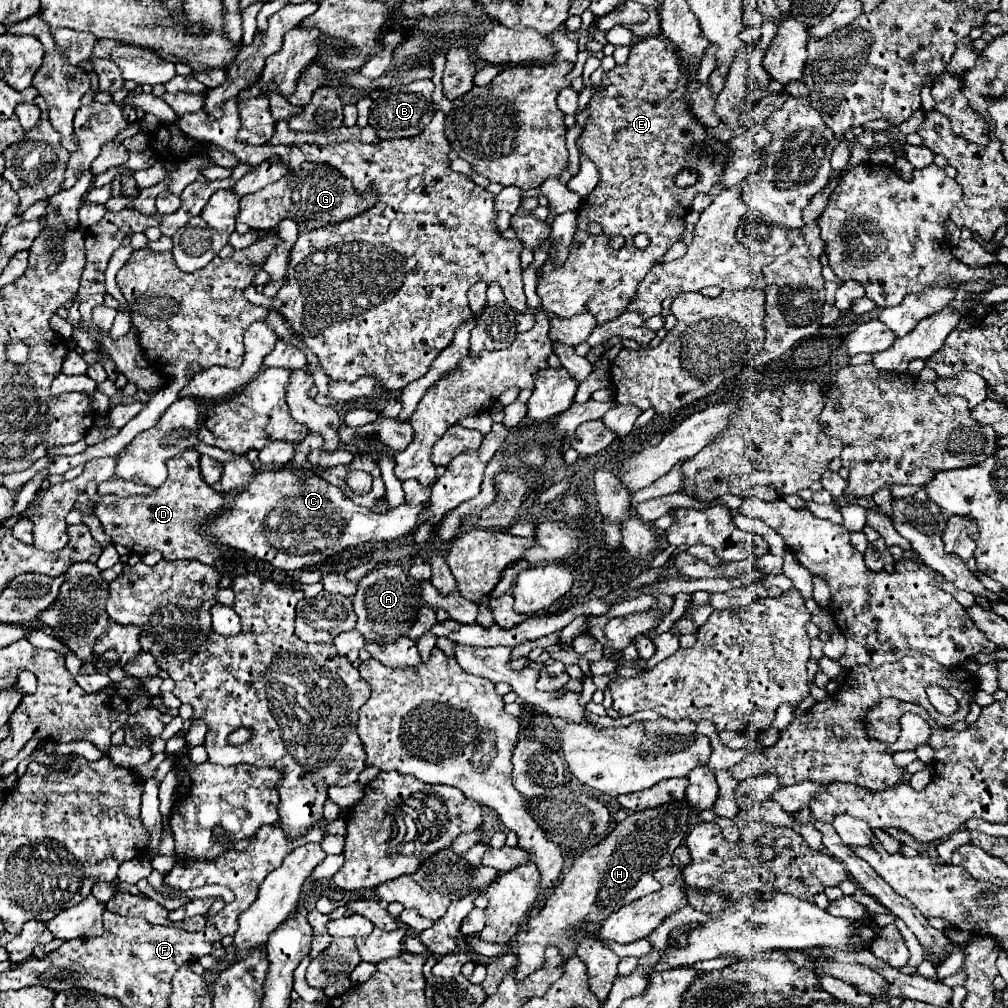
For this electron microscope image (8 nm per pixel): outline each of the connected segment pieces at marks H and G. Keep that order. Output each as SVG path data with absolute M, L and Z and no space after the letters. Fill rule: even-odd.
M685 800L633 812L623 822L615 824L607 838L575 856L573 866L565 872L559 886L555 886L543 910L517 934L517 980L523 980L543 966L547 944L557 946L561 956L569 958L577 948L575 932L569 932L571 926L579 922L603 922L611 912L623 908L623 904L657 892L661 884L653 878L653 872L671 864L673 850L681 846L687 836L689 812L691 808Z
M305 162L297 170L289 170L283 178L277 182L265 186L259 192L247 194L241 198L241 212L237 216L237 222L245 222L251 230L259 232L271 232L275 230L285 218L295 220L297 224L303 224L309 220L309 230L313 228L325 228L329 224L337 224L343 220L349 220L377 204L377 192L373 188L367 188L363 194L353 188L353 182L341 176L339 170L327 166L327 164L313 164ZM299 192L297 198L291 200L291 194Z

